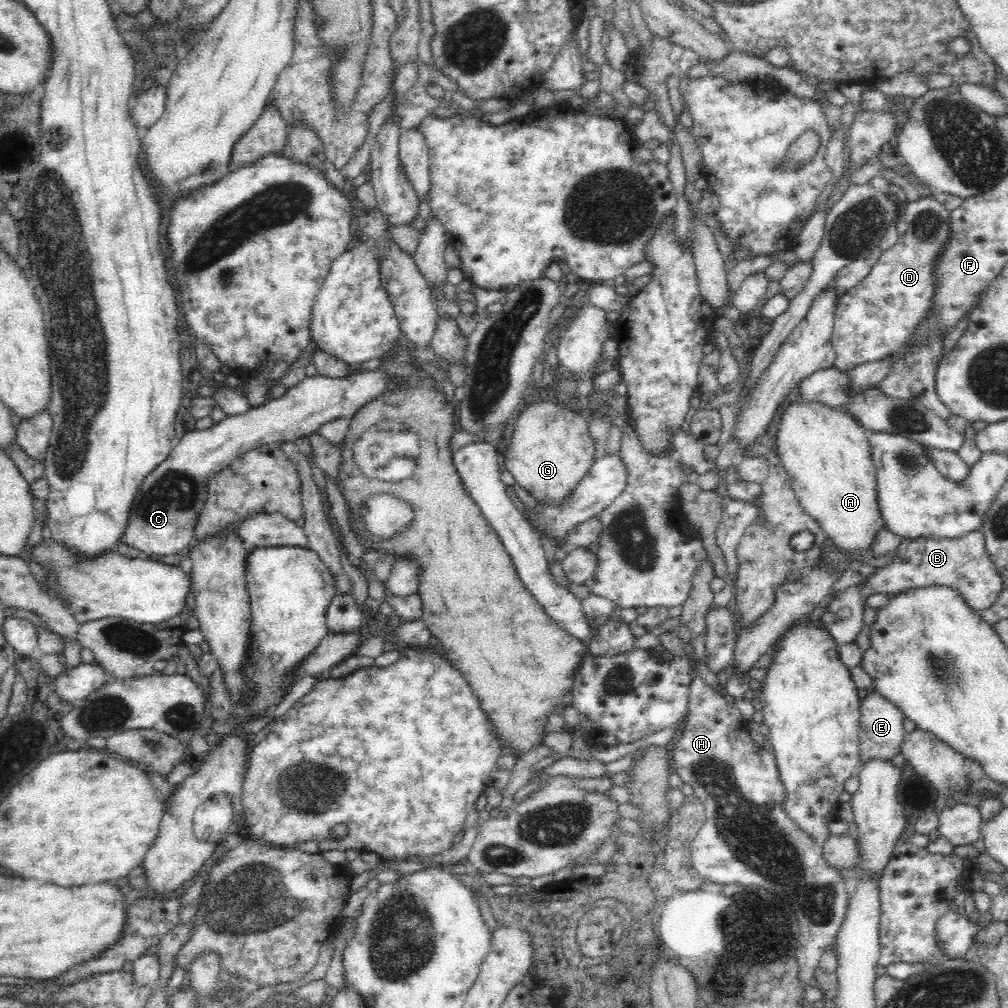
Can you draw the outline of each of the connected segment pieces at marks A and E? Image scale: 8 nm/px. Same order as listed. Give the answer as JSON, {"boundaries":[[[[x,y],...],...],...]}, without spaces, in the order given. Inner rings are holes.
{"boundaries":[[[[802,398],[792,400],[784,411],[780,410],[781,412],[774,424],[775,452],[786,475],[789,476],[794,495],[806,514],[818,521],[826,533],[827,540],[843,554],[849,554],[852,562],[858,563],[860,556],[866,556],[866,548],[870,546],[878,528],[885,525],[877,502],[876,467],[872,462],[868,431],[852,415],[818,401]]],[[[867,690],[862,693],[860,700],[860,728],[859,757],[861,762],[870,758],[890,760],[894,754],[901,752],[902,741],[905,739],[903,712],[895,704],[876,690]]]]}

